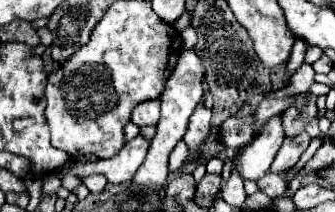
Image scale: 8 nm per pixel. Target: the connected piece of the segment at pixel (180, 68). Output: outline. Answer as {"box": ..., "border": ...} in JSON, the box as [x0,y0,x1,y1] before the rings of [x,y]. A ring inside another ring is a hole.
{"box":[133,50,203,190],"border":[[[183,50],[179,56],[179,62],[171,74],[171,78],[167,80],[167,86],[161,94],[161,118],[157,124],[157,134],[151,140],[151,148],[147,152],[145,162],[141,164],[141,168],[137,170],[133,184],[137,186],[137,190],[161,190],[161,186],[167,180],[167,158],[171,154],[171,150],[175,148],[175,144],[179,140],[183,140],[187,124],[189,124],[189,114],[193,114],[193,106],[197,106],[197,102],[203,96],[203,72],[201,70],[201,62],[197,58],[197,54],[193,50]]]}

